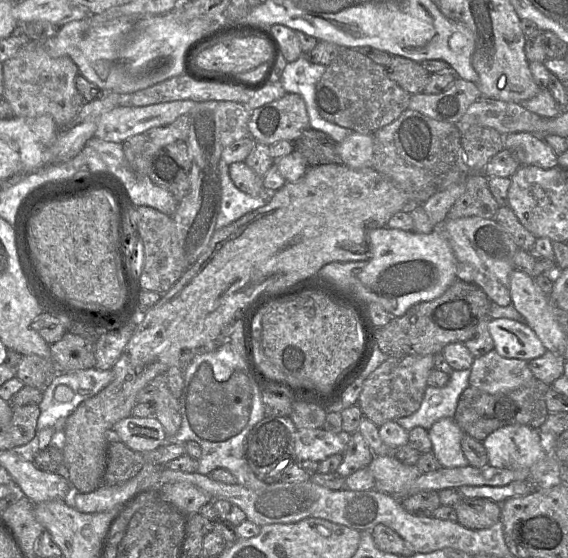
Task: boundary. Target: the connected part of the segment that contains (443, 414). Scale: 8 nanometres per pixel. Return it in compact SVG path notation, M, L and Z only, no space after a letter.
M471 369L453 370L449 382L443 388L427 386L420 408L408 417L395 420L402 428L410 431L414 427L429 430L442 418L453 418L462 392L469 387Z

